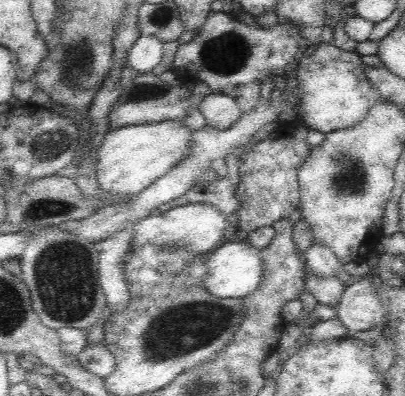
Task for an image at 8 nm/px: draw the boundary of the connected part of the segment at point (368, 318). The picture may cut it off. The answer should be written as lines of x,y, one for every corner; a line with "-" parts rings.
367,274
347,284
340,302
335,304
336,316
347,328
347,336
383,325
384,305
380,301
379,289

